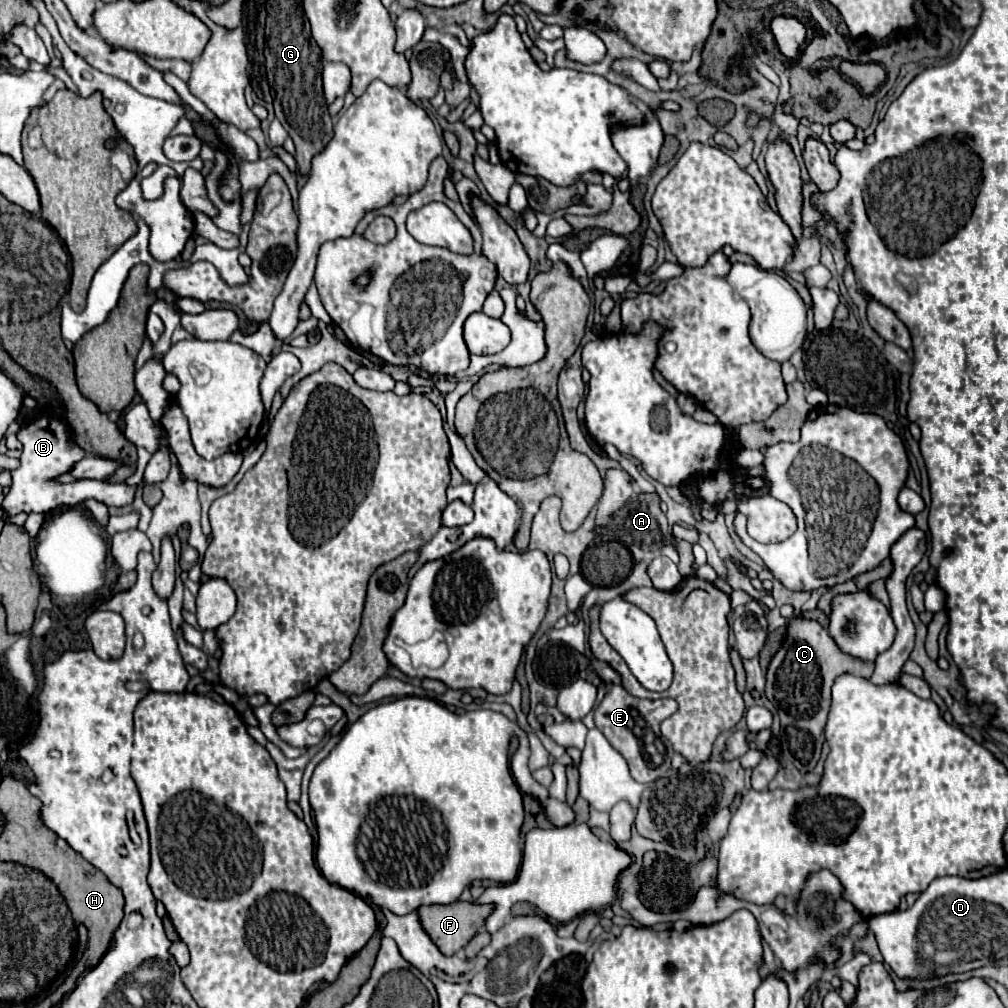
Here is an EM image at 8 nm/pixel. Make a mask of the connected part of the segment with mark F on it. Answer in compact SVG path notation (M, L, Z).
M455 901L449 905L425 905L419 909L423 929L443 955L459 953L485 925L495 905Z

